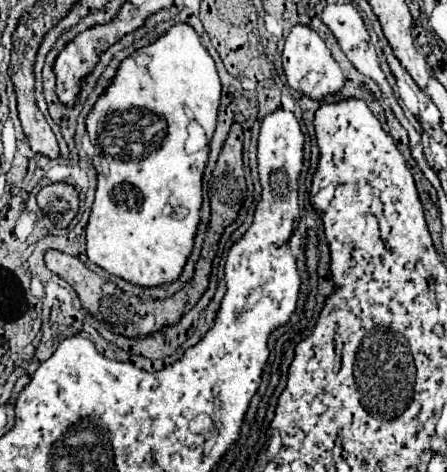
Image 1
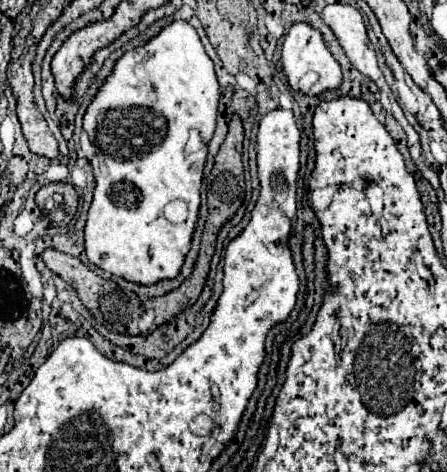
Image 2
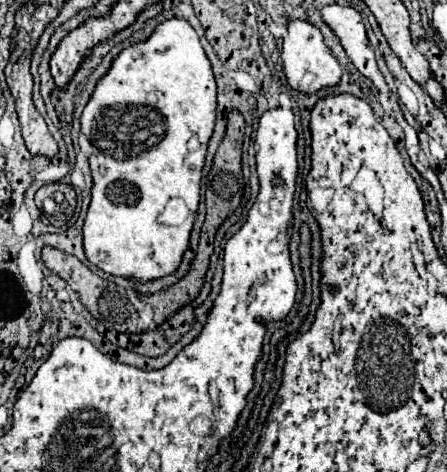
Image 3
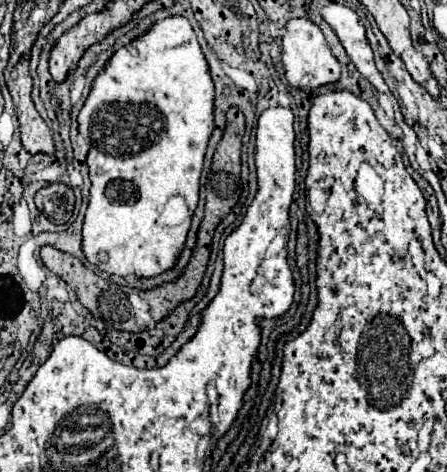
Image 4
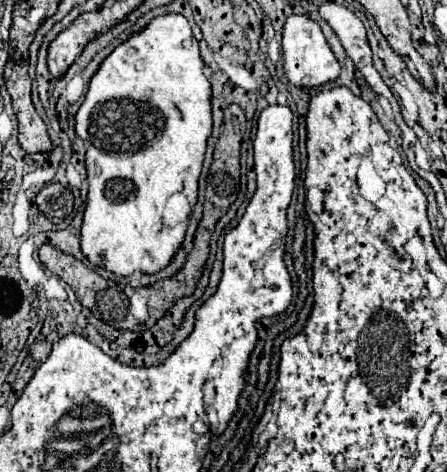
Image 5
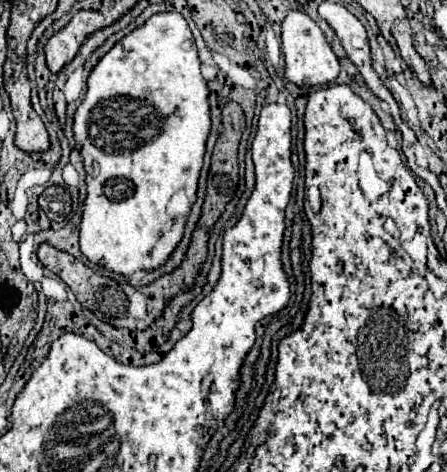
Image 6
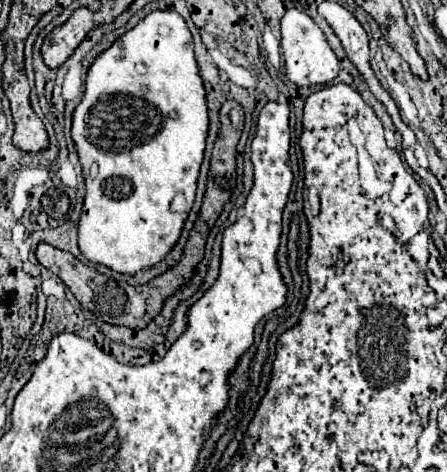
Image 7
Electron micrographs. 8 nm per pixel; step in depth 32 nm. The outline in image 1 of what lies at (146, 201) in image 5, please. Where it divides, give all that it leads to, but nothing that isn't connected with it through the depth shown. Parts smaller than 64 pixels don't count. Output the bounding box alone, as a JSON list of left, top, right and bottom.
[86,22,222,288]

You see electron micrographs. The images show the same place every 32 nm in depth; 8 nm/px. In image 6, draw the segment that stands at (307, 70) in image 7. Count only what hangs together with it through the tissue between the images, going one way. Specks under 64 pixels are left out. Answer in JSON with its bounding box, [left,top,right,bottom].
[282,10,340,86]

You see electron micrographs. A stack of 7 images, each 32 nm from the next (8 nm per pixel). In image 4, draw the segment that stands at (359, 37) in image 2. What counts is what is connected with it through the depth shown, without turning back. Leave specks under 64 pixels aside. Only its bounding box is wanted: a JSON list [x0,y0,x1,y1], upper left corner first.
[320,4,388,92]

